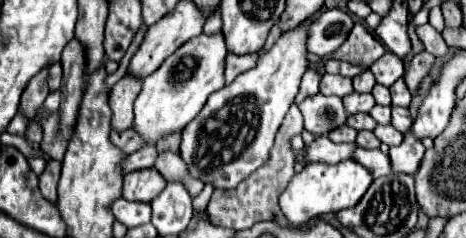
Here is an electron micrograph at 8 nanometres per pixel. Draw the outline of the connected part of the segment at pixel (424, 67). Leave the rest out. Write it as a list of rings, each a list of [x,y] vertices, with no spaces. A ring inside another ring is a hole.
[[[420,52],[420,54],[412,56],[412,60],[410,60],[410,70],[408,70],[408,74],[406,74],[406,86],[408,86],[408,90],[412,92],[412,96],[416,96],[416,90],[420,88],[424,76],[430,74],[434,62],[436,62],[436,58],[434,58],[432,54],[428,54],[428,52]]]

